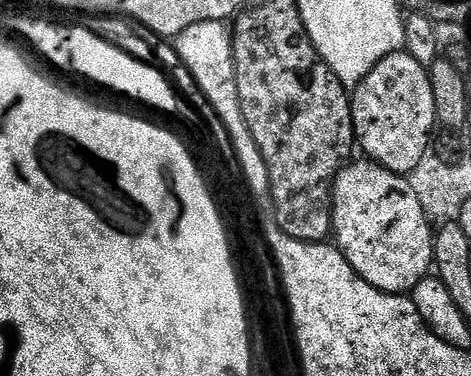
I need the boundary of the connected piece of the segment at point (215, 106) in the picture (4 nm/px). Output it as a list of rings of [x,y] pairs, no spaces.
[[[202,21],[186,27],[174,39],[174,51],[183,55],[185,62],[191,65],[187,76],[196,80],[202,96],[208,100],[211,112],[219,117],[221,113],[240,115],[240,96],[236,82],[236,51],[232,43],[232,30],[222,21]]]

